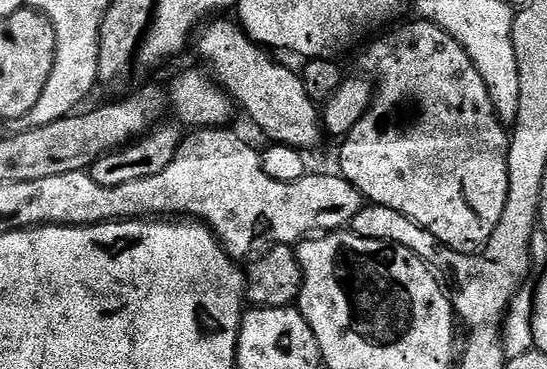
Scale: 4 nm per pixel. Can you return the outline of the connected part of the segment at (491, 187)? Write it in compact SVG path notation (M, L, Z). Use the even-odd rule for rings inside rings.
M414 19L411 25L401 25L397 26L399 29L395 33L387 32L382 35L387 37L380 38L366 53L365 72L379 73L374 101L370 104L369 111L358 120L356 127L352 127L352 131L341 138L342 150L338 153L338 165L342 169L339 170L341 176L345 177L348 183L352 183L352 187L356 187L369 204L392 207L392 211L400 211L420 227L432 231L432 235L436 235L436 239L440 239L440 243L444 243L449 249L463 255L474 255L486 244L492 231L496 231L496 223L500 223L500 215L504 215L504 207L508 203L508 155L512 137L507 126L506 129L502 126L505 125L503 118L494 110L484 79L480 79L480 71L476 71L464 47L460 47L460 43L452 39L452 35L448 35L431 21Z

